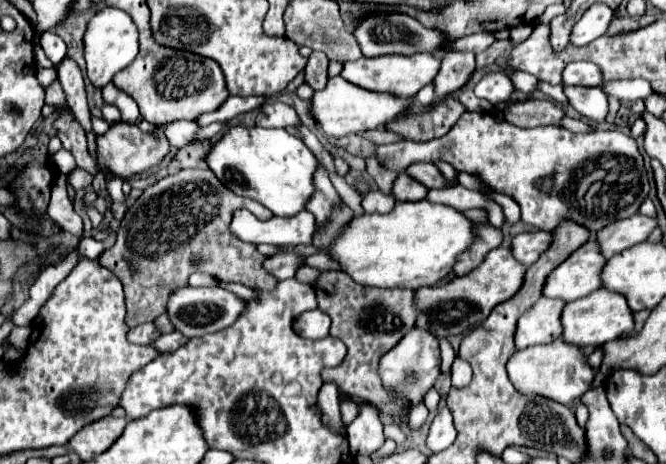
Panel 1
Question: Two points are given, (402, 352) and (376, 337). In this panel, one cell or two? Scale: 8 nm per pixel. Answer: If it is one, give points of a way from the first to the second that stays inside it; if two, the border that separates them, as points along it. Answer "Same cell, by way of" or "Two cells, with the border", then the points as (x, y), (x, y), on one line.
Two cells, with the border (409, 407), (404, 396), (398, 396), (384, 384), (379, 375), (378, 368), (382, 356), (395, 347), (416, 326)

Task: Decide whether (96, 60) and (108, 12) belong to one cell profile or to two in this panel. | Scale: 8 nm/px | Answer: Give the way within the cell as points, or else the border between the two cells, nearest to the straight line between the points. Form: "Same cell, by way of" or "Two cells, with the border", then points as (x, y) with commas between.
Same cell, by way of (100, 36)

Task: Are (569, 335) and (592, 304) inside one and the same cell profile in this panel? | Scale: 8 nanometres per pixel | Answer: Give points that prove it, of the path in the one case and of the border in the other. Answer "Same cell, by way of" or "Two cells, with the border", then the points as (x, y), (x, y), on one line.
Same cell, by way of (577, 335)

